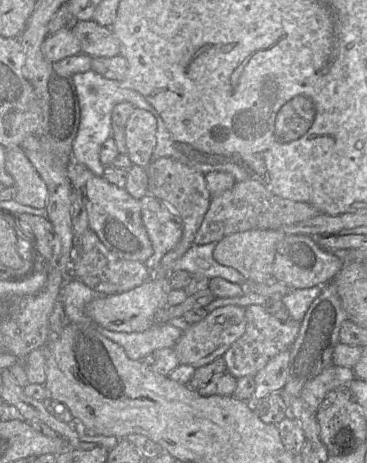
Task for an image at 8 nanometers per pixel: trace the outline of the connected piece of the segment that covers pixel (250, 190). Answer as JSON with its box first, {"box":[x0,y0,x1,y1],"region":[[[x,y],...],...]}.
{"box":[194,176,322,245],"region":[[[251,176],[223,193],[213,196],[194,244],[206,245],[212,242],[218,244],[224,237],[254,229],[279,229],[284,226],[308,220],[322,214],[321,211],[307,202],[285,199],[274,194],[258,178]]]}

